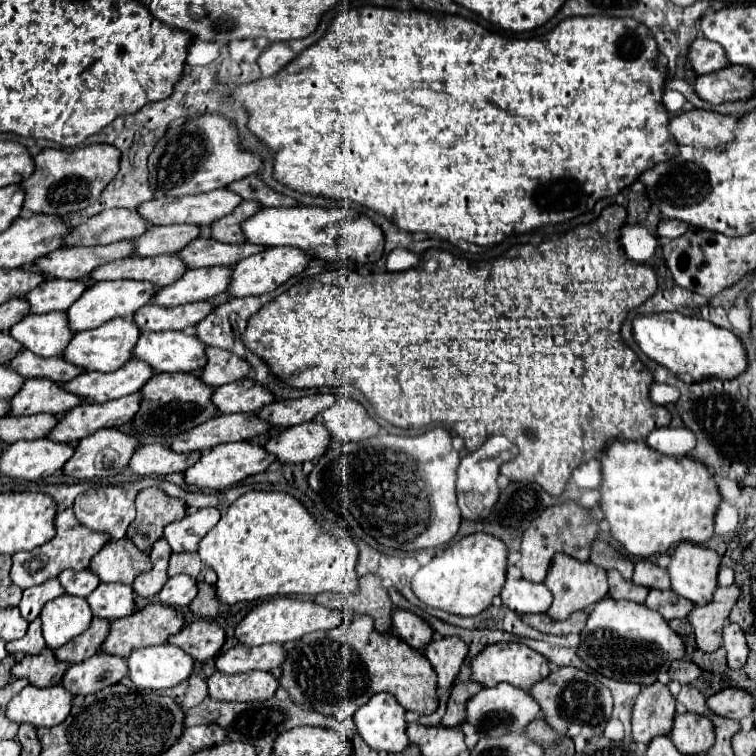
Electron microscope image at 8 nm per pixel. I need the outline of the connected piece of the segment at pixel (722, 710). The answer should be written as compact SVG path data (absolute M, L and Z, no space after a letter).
M727 687L727 689L715 693L707 699L707 707L715 715L721 715L721 717L727 717L727 719L749 717L753 703L755 703L755 699L747 691L735 689L735 687Z

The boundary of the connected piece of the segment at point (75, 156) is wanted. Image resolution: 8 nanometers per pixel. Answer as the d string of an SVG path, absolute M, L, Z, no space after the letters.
M87 145L79 149L43 149L33 157L35 171L31 177L23 179L19 187L25 191L23 209L33 211L35 215L69 215L93 205L99 199L99 193L119 171L119 151L111 145Z

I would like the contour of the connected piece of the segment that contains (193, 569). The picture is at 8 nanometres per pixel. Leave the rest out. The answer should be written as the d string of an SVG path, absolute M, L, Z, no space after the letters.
M173 553L171 559L169 559L169 567L167 567L167 575L169 577L175 577L179 573L169 573L169 571L185 571L185 575L193 577L193 579L201 579L209 585L213 585L217 581L217 575L211 567L203 565L199 561L199 555L197 553Z

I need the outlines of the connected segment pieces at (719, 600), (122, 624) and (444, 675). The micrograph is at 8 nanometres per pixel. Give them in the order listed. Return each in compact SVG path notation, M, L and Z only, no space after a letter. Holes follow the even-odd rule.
M737 585L719 587L715 589L713 599L707 605L691 609L687 621L695 631L695 641L701 651L711 653L721 647L721 631L737 597L739 597Z
M149 603L147 607L143 607L141 611L123 617L123 619L115 619L111 621L111 633L107 635L107 639L101 645L101 651L107 655L119 655L119 657L127 657L133 649L141 649L141 647L151 647L151 645L163 645L167 643L167 637L177 633L177 629L183 627L183 617L171 609L165 607L161 603ZM131 649L131 651L125 651Z
M441 637L433 639L423 655L429 659L431 667L437 673L437 687L449 689L465 661L467 645L459 637Z

